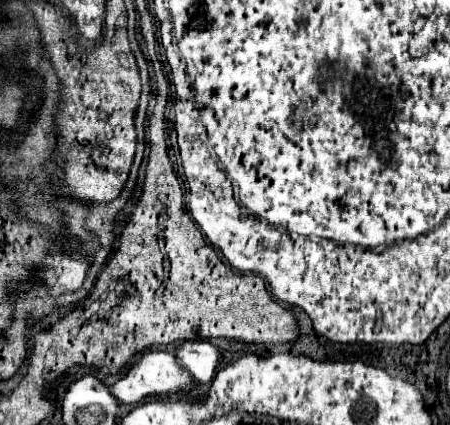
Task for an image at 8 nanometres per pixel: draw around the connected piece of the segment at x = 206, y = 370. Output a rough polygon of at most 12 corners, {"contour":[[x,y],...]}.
{"contour":[[185,341],[175,351],[179,365],[209,383],[221,349],[209,341]]}

